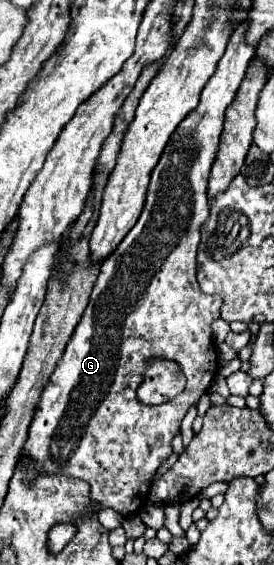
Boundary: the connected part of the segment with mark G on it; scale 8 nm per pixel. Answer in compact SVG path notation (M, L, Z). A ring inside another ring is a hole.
M240 23L232 33L226 53L218 61L214 75L200 95L198 107L172 133L156 169L152 171L148 197L140 219L114 249L112 257L108 257L108 261L104 261L100 267L88 309L76 325L76 333L72 333L72 341L68 341L68 349L64 349L64 357L60 359L60 365L56 365L36 405L28 439L20 455L28 457L28 465L24 465L26 485L32 483L32 477L40 477L40 473L78 477L92 485L90 507L94 511L110 507L122 517L136 515L148 501L152 477L172 455L172 437L180 431L186 411L200 399L202 393L208 391L218 371L218 355L216 345L212 343L210 325L220 317L222 297L200 291L196 281L196 251L200 243L200 227L208 219L210 209L206 187L210 167L218 151L224 111L234 101L246 67L254 57L254 47L246 43L244 29L246 25ZM148 357L164 357L178 363L188 381L186 391L164 405L148 407L138 403L136 389L142 383Z

